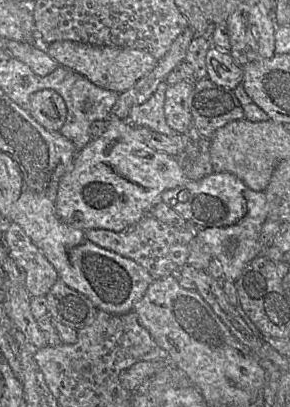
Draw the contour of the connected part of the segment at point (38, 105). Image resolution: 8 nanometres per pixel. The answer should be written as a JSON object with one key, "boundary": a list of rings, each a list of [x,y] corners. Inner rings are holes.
{"boundary":[[[50,89],[39,90],[30,95],[28,112],[48,131],[59,131],[67,116],[65,101]]]}

